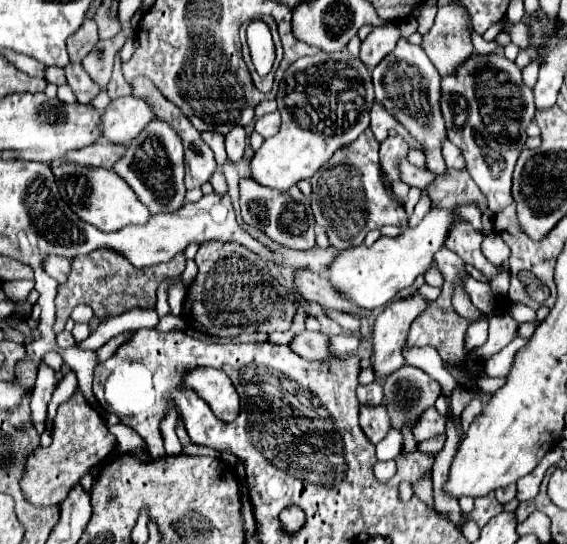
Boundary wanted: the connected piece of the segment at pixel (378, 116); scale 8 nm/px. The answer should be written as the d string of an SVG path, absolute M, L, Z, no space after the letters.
M375 102L373 108L371 108L371 130L373 130L375 138L379 142L383 142L387 138L387 132L391 129L396 130L397 134L402 136L411 149L422 150L422 146L385 110L385 106L379 104L379 102Z

